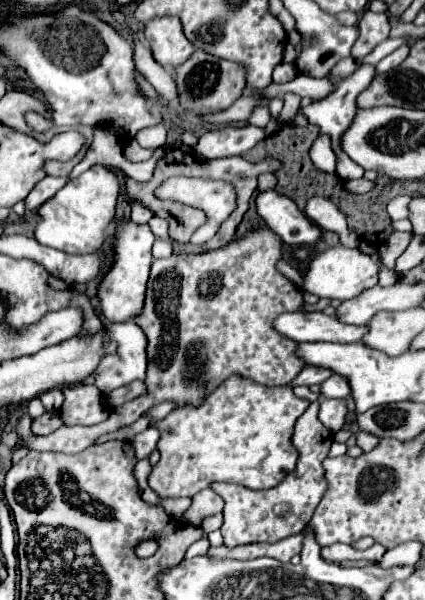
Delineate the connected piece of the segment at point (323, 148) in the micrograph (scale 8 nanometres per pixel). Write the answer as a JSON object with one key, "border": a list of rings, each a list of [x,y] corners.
{"border":[[[319,136],[317,140],[315,140],[315,144],[311,146],[311,160],[313,160],[313,164],[319,168],[319,170],[323,170],[323,172],[335,172],[335,154],[333,154],[333,150],[331,150],[331,142],[329,142],[329,138],[327,136]]]}

